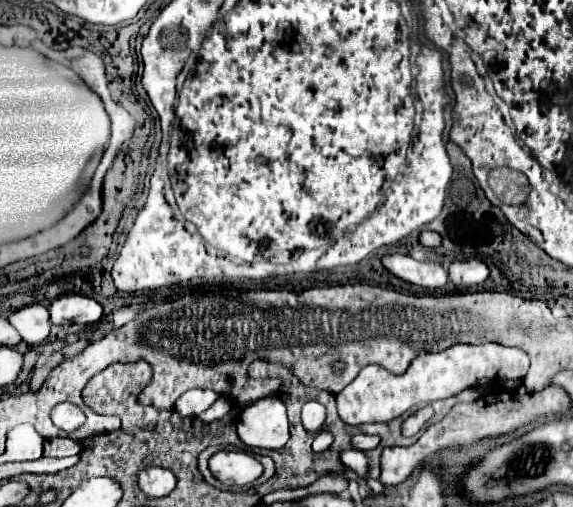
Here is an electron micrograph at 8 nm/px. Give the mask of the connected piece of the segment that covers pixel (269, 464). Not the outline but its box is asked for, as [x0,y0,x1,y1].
[255,456,273,486]

